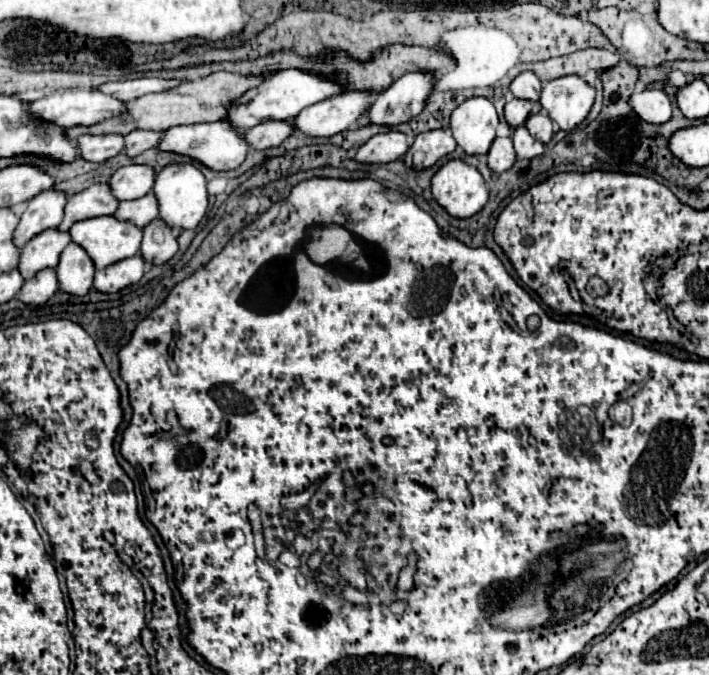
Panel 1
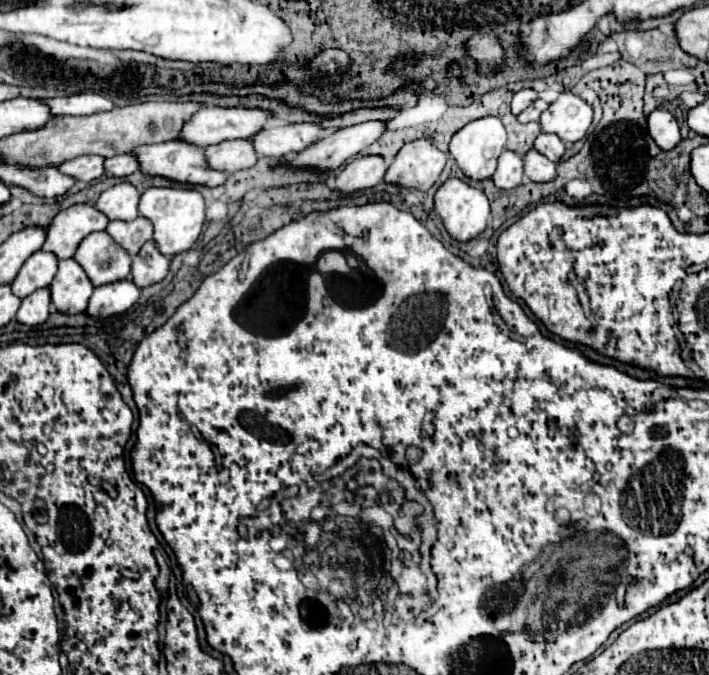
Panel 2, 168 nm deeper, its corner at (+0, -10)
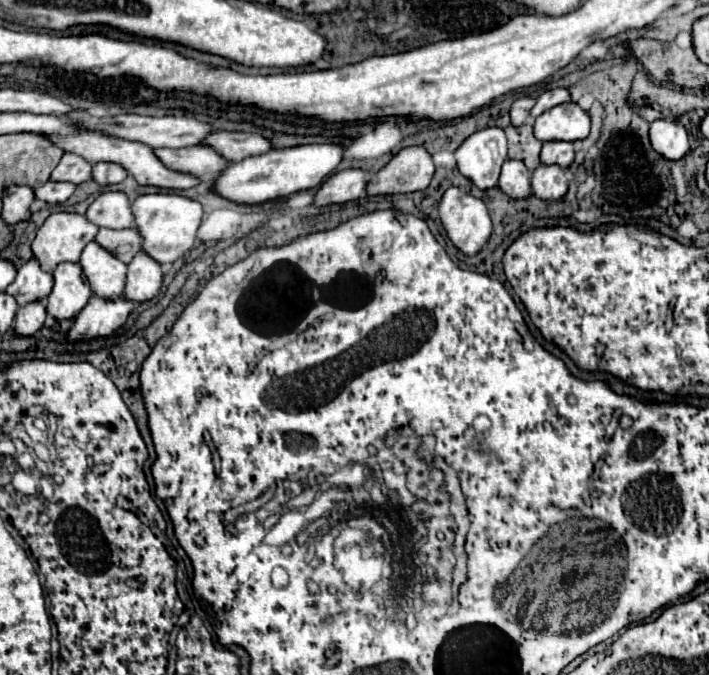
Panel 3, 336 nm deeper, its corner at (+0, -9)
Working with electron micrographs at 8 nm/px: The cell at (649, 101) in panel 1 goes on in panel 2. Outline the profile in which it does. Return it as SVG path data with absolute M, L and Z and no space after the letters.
M656 108L654 112L650 112L648 132L662 150L672 150L682 140L676 118L668 110L662 110L662 108Z

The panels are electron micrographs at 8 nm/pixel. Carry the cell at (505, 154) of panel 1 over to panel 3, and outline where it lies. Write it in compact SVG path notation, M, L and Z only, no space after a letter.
M506 161L498 187L512 199L526 199L532 195L530 171L522 165L522 161Z

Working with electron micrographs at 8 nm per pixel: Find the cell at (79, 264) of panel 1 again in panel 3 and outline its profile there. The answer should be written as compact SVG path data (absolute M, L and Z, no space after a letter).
M62 263L54 271L54 289L46 299L46 311L58 321L74 319L84 309L90 297L92 289L80 265Z

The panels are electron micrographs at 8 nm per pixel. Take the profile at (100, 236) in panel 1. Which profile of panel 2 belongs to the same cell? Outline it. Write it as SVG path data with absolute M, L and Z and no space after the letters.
M104 230L88 234L78 244L74 260L84 268L94 286L130 278L132 256Z

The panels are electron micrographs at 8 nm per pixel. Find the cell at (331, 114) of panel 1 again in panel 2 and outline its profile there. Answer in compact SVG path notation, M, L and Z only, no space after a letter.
M302 122L302 124L272 124L258 134L254 140L254 148L258 154L268 158L284 158L290 156L290 152L302 152L306 146L316 144L318 140L326 138L332 128L322 128L314 122Z

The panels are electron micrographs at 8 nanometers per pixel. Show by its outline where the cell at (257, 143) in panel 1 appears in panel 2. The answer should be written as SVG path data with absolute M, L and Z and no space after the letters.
M250 138L208 146L206 156L208 156L210 166L214 166L216 170L226 170L226 172L236 172L240 168L252 168L256 164L256 150Z

